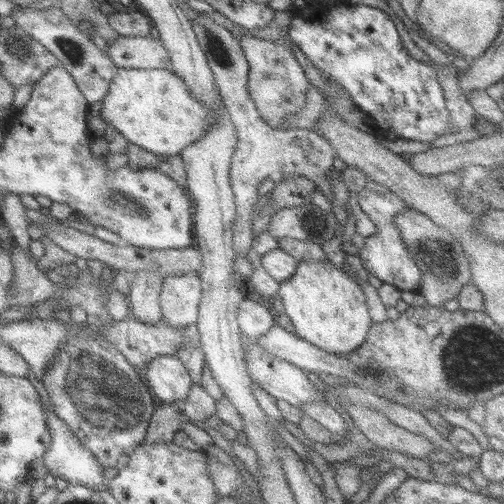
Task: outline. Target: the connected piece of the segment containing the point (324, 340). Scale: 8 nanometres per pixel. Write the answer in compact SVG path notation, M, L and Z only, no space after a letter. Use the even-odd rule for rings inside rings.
M297 262L293 275L279 283L277 298L281 301L279 309L289 318L294 335L329 354L349 354L365 340L371 324L365 304L363 292L355 278L350 278L341 270L337 270L329 262Z

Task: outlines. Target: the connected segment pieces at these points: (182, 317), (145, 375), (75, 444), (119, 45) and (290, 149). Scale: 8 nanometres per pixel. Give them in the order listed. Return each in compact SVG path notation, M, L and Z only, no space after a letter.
M197 273L170 275L162 280L158 306L160 317L173 329L196 323L201 286Z
M156 356L145 365L141 378L158 403L180 404L191 388L191 378L175 356Z
M41 401L40 403L46 412L46 423L51 437L48 449L42 454L41 458L48 473L53 477L62 478L67 483L85 486L85 488L94 492L98 488L106 486L107 480L103 477L104 468L97 462L97 459L93 458L93 455L82 446L74 434L71 434L68 426L54 415L51 407L46 407Z
M121 37L113 43L105 43L106 55L117 68L165 69L169 59L160 40L145 37Z
M194 11L197 18L190 20L192 31L212 72L214 89L218 92L221 104L224 106L224 113L232 122L236 134L228 177L234 196L233 251L235 256L243 258L247 255L251 242L253 242L250 212L259 197L256 188L266 178L275 180L282 174L283 176L295 175L310 180L318 191L330 201L332 188L326 179L326 172L332 168L331 163L336 156L333 147L329 146L329 143L325 142L325 139L315 131L298 127L293 129L273 128L258 116L257 109L251 97L248 96L247 75L249 69L238 41L233 38L231 31L225 29L225 25L214 23L211 19L201 16L201 12Z

